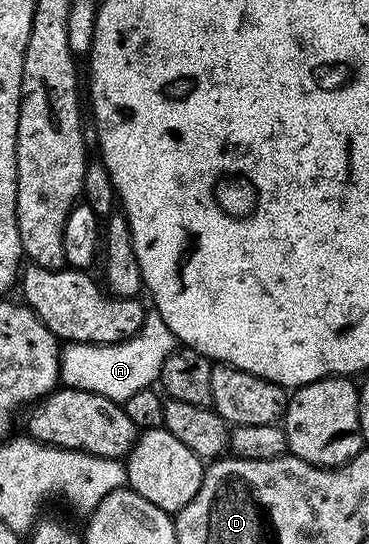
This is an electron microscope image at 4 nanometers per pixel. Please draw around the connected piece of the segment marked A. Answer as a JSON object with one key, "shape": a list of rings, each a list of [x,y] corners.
{"shape":[[[155,309],[144,317],[138,335],[120,344],[93,345],[91,342],[67,342],[61,348],[60,380],[71,389],[100,394],[123,404],[138,391],[151,388],[160,378],[162,365],[178,347],[176,336]]]}

